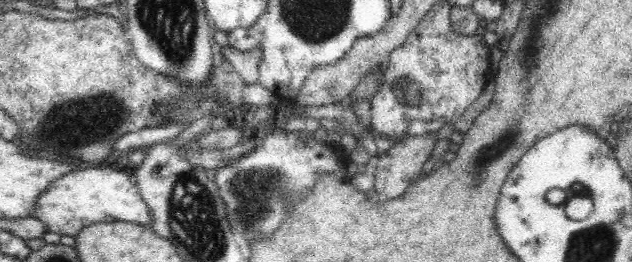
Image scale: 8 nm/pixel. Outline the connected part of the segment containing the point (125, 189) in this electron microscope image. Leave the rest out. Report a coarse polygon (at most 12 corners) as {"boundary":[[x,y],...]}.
{"boundary":[[109,167],[59,176],[36,199],[46,231],[105,217],[152,221],[133,177]]}

